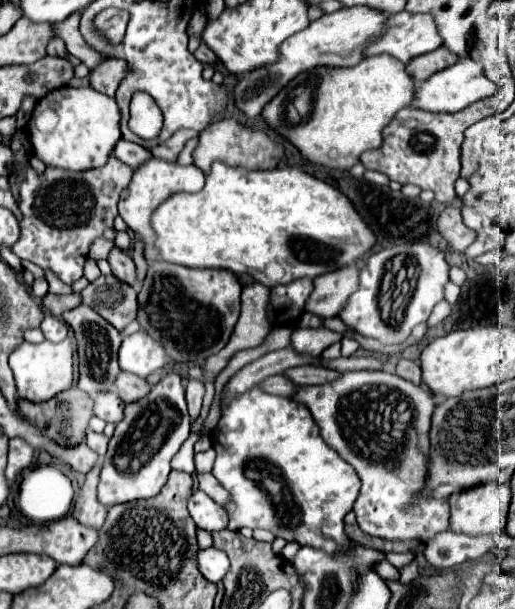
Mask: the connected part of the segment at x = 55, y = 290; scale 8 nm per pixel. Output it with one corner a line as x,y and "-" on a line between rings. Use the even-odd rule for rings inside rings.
45,270
45,278
49,282
49,292
51,294
69,294
71,288
67,284
63,284
51,270

